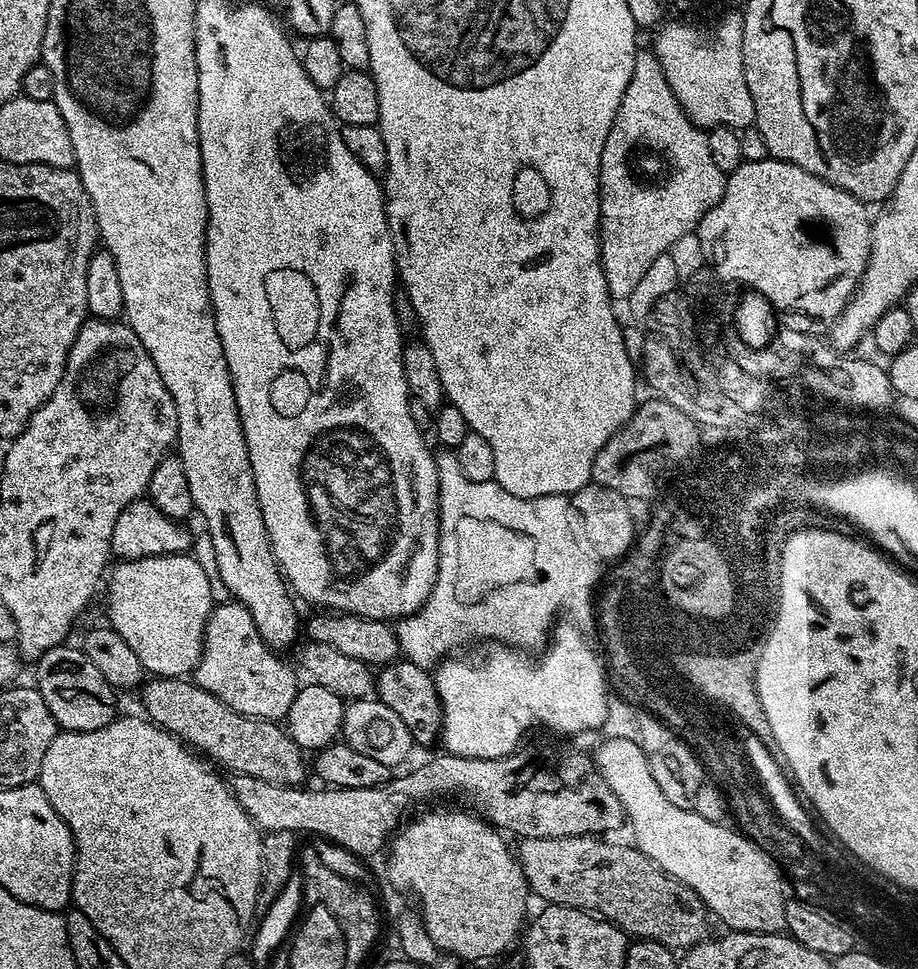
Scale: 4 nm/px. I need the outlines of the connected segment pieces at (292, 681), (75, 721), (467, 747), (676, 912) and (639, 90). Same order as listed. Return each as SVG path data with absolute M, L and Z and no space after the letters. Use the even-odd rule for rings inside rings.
M239 602L217 603L204 627L204 649L194 669L194 682L243 716L283 721L298 691L296 676L279 660L254 626L254 618Z
M70 644L54 647L40 657L37 667L35 687L61 731L88 733L101 729L116 718L116 690L106 682L81 647L72 648Z
M555 626L550 636L550 643L543 649L544 657L541 660L532 661L528 657L531 655L510 648L506 644L494 642L487 648L489 648L488 652L470 653L468 660L445 658L434 669L442 710L440 726L445 753L466 758L510 756L511 743L517 741L519 727L524 722L533 720L541 710L554 714L554 718L565 728L572 728L576 724L576 718L584 718L590 694L596 694L598 690L610 690L605 665L601 660L592 660L592 652L588 652L588 648L580 644L580 636L576 636L572 628Z
M595 835L563 836L562 838L530 838L529 840L521 839L519 841L520 848L518 847L518 859L524 871L524 876L528 880L531 895L533 897L541 896L544 902L548 904L561 904L564 908L581 908L583 912L590 912L605 920L609 920L610 923L621 928L629 937L642 940L657 940L659 944L664 944L673 950L687 950L693 944L700 943L701 940L709 935L708 920L710 921L710 913L694 890L688 888L682 881L668 876L646 854L640 853L635 846L629 846L627 844L627 848L624 844L607 844L604 840L607 839L597 838Z
M637 51L630 86L626 86L626 94L622 94L622 102L600 155L600 261L613 301L627 301L628 296L634 294L634 286L638 286L642 274L650 270L650 262L665 255L671 249L668 247L678 243L687 232L688 235L695 233L701 218L722 198L725 179L726 174L718 170L710 154L707 131L682 110L674 90L670 90L670 82L666 82L666 74L662 74L655 51ZM636 144L648 144L648 148L660 148L660 152L672 156L672 180L668 180L668 188L640 188L640 184L628 176L628 152L632 152Z

